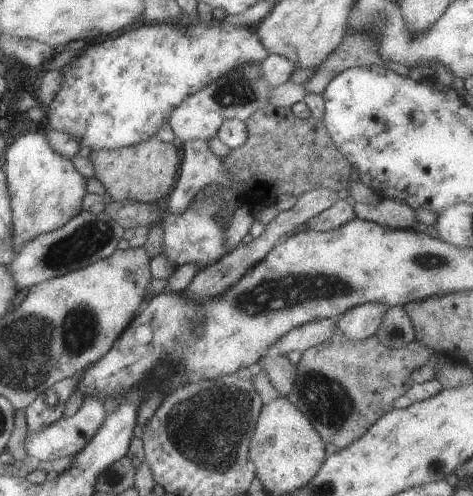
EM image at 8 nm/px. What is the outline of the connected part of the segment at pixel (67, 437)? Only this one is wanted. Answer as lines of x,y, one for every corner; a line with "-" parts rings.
94,395
88,396
82,402
81,407
75,415
61,417
58,421
43,427
40,431
31,431
28,428
24,447
27,454
38,458
44,463
51,463
54,460
75,456
87,446
88,442
95,436
95,433
100,429
100,426
105,422
107,416
104,402
100,401

